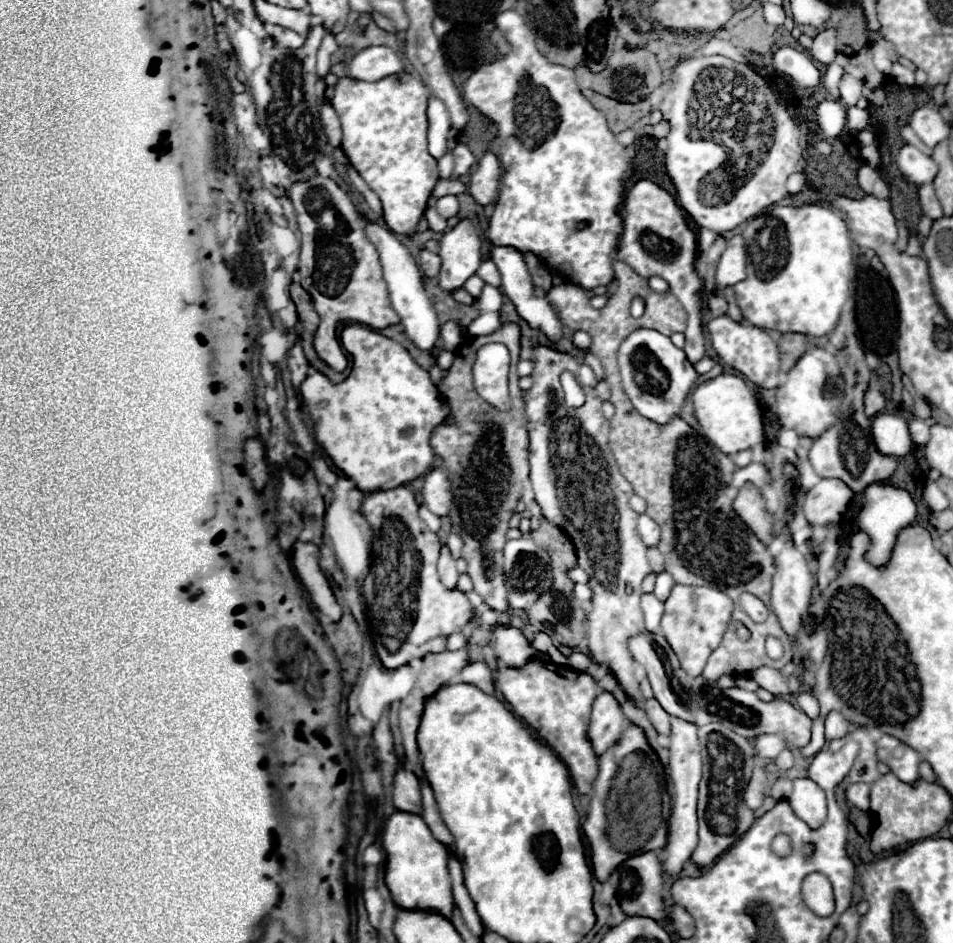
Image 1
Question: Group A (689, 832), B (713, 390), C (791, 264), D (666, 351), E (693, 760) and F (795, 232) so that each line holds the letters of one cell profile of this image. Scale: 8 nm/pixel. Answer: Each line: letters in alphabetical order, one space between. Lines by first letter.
A E
B
C F
D

